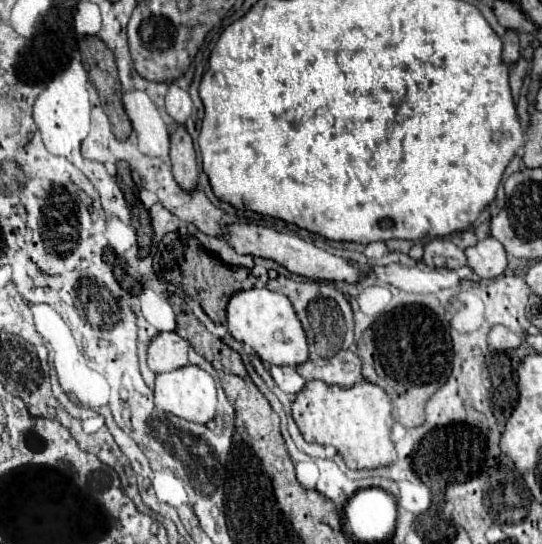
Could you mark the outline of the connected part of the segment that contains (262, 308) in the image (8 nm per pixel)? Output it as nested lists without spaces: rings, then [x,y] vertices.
[[[253,287],[231,297],[227,305],[227,329],[237,341],[249,345],[265,365],[297,367],[309,361],[307,335],[291,301],[281,293],[269,291],[267,287]]]

